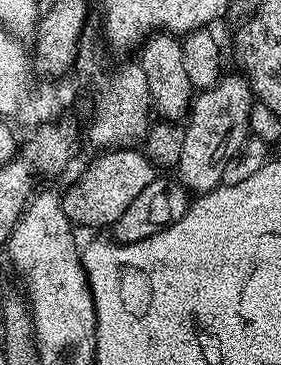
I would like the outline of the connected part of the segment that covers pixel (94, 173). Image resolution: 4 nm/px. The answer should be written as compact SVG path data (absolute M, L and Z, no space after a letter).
M106 149L95 163L90 163L86 167L86 172L67 189L66 195L61 196L64 213L70 218L71 224L82 227L106 227L109 228L117 219L122 216L124 209L140 197L140 189L148 189L152 181L156 178L156 167L151 163L149 157L138 149Z

